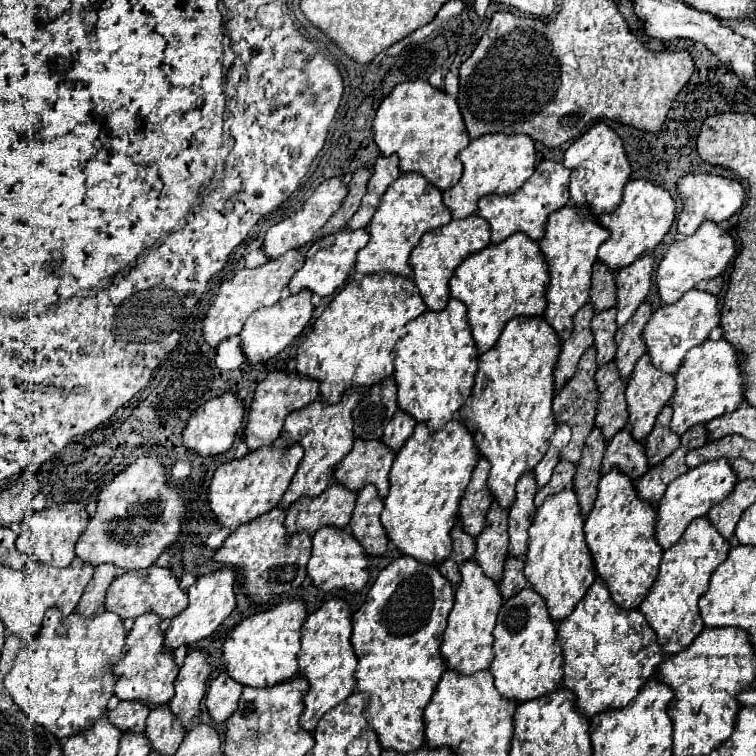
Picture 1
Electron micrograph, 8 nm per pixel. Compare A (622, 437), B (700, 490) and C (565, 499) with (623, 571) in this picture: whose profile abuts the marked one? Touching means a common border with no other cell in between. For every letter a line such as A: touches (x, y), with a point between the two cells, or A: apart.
A: touches (620, 470)
B: touches (655, 529)
C: touches (588, 547)

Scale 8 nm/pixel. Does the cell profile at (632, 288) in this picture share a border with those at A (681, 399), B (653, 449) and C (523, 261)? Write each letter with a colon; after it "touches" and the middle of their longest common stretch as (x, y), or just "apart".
A: apart
B: apart
C: apart

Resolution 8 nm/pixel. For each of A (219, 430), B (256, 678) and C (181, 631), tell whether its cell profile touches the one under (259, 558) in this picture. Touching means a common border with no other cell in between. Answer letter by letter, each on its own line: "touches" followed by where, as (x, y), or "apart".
A: apart
B: touches (274, 602)
C: touches (236, 569)

